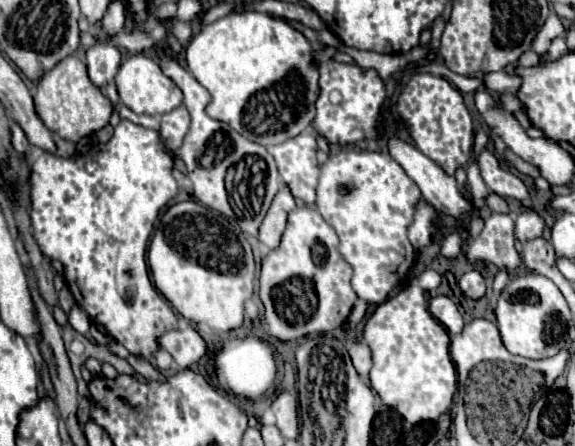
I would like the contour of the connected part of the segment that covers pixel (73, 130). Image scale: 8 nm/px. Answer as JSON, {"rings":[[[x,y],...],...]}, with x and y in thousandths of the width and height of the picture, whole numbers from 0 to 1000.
{"rings":[[[118,126],[104,135],[97,152],[77,161],[77,170],[70,170],[66,179],[63,211],[56,220],[59,220],[63,256],[70,260],[77,283],[90,300],[111,314],[125,314],[125,318],[136,318],[139,309],[157,305],[167,291],[181,287],[195,256],[191,224],[157,184],[146,139],[136,135],[132,126]]]}

